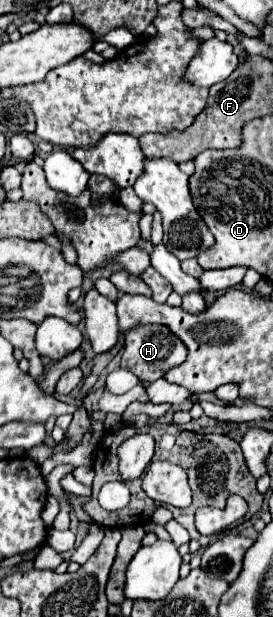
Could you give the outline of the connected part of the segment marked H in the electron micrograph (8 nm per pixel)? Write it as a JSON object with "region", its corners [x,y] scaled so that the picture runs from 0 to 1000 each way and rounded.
{"region":[[[579,525],[498,528],[498,532],[469,535],[454,545],[462,545],[462,558],[454,558],[454,574],[447,574],[440,593],[491,603],[520,619],[564,619],[564,616],[593,613],[623,596],[637,596],[667,583],[681,583],[681,574],[689,574],[681,558],[637,538],[623,538],[623,532],[608,532],[608,528],[579,528]]]}

